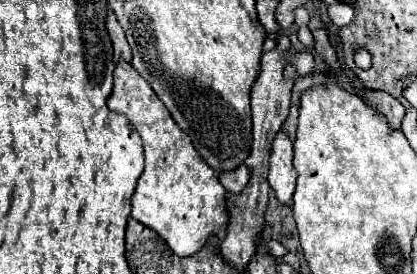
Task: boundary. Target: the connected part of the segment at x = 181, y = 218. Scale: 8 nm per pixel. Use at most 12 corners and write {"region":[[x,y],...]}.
{"region":[[117,62],[109,110],[145,150],[131,216],[191,256],[225,188],[149,82]]}

